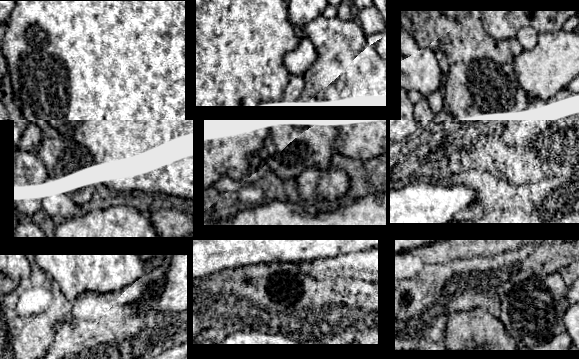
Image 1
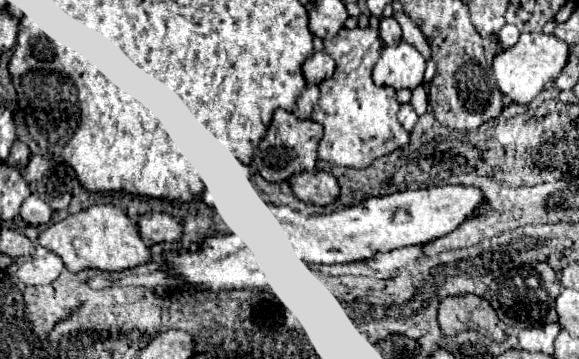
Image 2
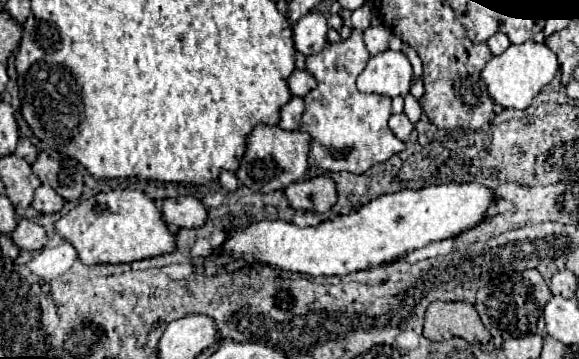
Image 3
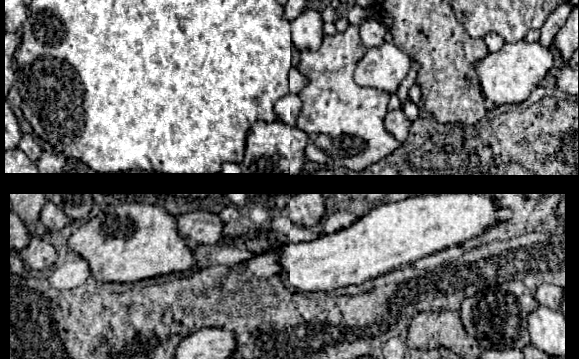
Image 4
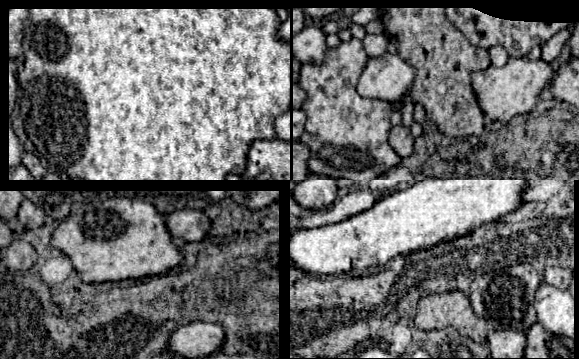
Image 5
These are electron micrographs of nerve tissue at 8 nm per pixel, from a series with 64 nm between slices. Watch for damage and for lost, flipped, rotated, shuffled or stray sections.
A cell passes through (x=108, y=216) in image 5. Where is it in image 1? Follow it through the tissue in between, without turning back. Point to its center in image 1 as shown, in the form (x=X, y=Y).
(x=103, y=259)

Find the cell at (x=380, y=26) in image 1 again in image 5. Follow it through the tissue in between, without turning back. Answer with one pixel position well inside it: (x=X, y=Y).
(x=376, y=46)

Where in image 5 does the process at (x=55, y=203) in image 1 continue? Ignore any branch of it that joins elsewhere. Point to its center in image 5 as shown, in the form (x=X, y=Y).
(x=29, y=216)

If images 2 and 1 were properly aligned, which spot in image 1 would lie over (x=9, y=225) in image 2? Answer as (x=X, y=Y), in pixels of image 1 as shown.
(x=29, y=220)

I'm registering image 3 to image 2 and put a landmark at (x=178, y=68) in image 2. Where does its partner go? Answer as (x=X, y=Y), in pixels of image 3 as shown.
(x=167, y=79)

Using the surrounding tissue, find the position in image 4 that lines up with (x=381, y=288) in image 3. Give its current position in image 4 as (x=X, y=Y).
(x=366, y=302)

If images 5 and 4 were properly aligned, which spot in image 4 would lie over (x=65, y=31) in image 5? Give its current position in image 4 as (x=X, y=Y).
(x=60, y=16)

